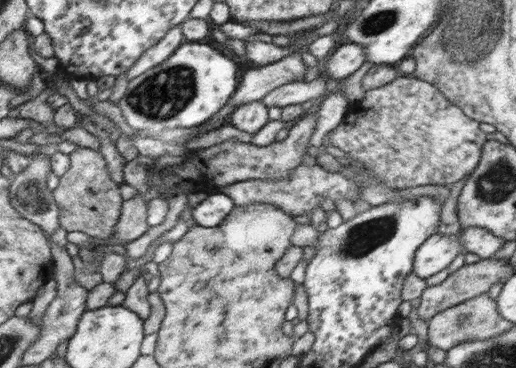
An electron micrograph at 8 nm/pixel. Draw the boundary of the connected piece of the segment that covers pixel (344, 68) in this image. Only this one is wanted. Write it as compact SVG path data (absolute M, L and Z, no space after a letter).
M341 44L321 62L321 74L332 81L343 79L358 70L364 61L360 44Z

